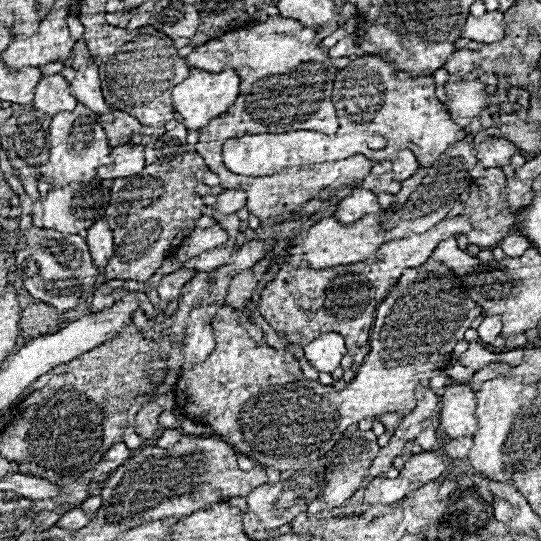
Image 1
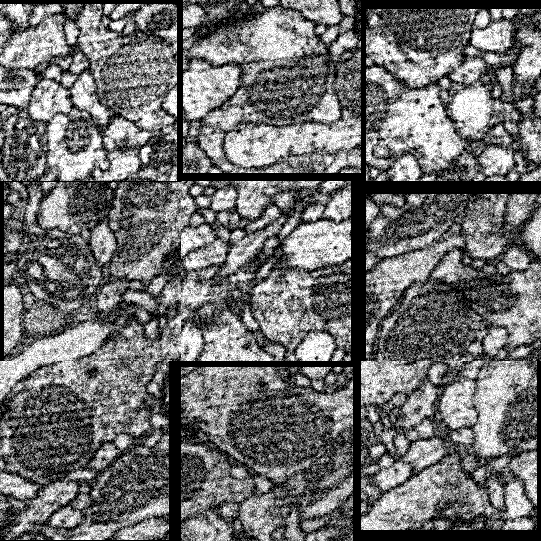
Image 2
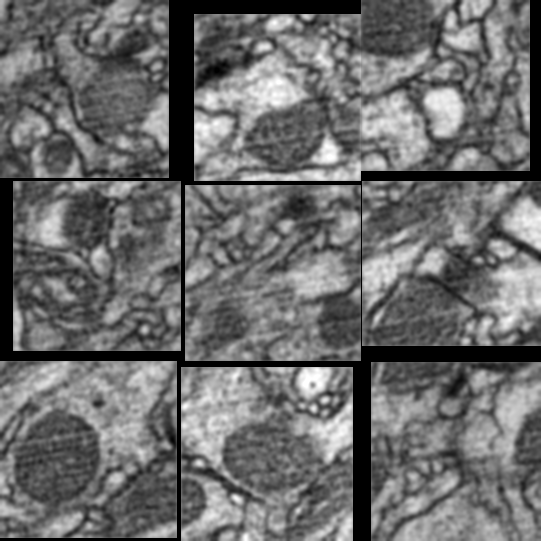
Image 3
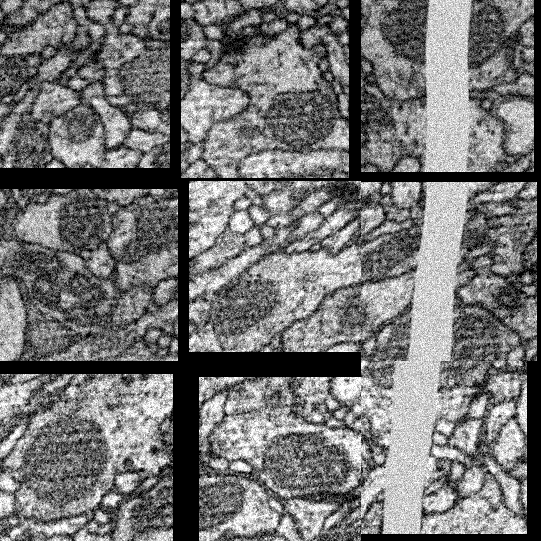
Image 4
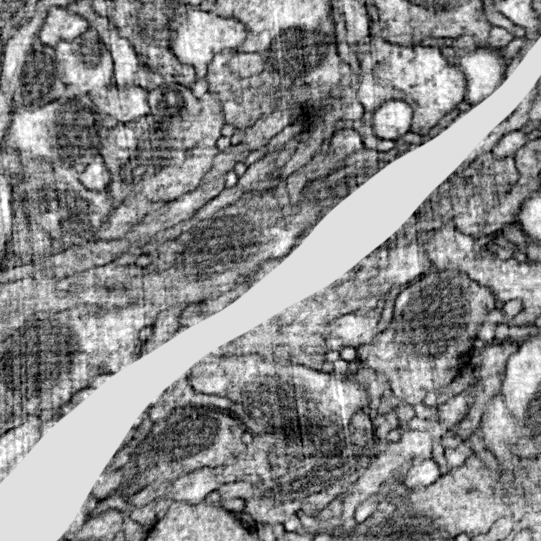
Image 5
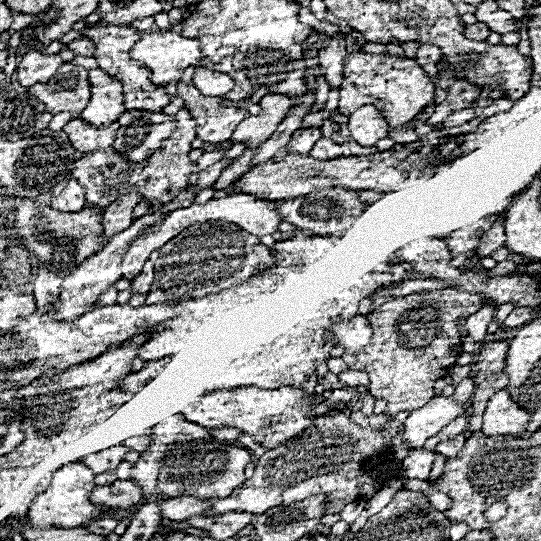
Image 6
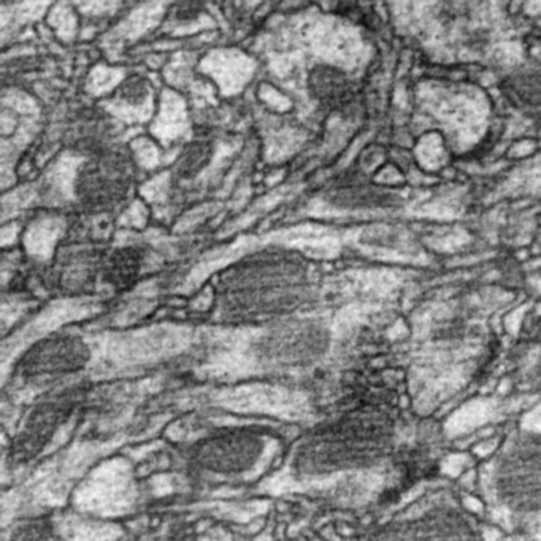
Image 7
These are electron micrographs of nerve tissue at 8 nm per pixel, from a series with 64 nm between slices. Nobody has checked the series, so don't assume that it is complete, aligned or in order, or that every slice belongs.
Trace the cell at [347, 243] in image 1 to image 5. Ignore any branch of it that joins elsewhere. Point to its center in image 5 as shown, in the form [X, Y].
[41, 366]

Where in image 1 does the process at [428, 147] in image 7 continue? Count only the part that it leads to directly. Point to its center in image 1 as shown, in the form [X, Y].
[405, 166]

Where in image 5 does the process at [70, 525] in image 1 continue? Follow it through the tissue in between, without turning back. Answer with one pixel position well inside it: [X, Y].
[103, 484]

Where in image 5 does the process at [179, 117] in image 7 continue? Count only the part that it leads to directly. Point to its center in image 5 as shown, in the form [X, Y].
[126, 62]

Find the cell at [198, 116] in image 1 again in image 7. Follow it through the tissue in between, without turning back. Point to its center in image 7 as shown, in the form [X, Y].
[229, 66]

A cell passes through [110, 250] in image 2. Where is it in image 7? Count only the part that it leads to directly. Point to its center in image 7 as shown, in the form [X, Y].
[136, 216]

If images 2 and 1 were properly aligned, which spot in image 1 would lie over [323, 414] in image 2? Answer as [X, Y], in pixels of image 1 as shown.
[331, 408]

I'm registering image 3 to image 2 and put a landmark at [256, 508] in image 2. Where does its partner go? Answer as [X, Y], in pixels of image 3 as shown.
[255, 533]

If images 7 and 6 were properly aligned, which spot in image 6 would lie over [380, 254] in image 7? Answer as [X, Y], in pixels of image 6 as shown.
[318, 226]

